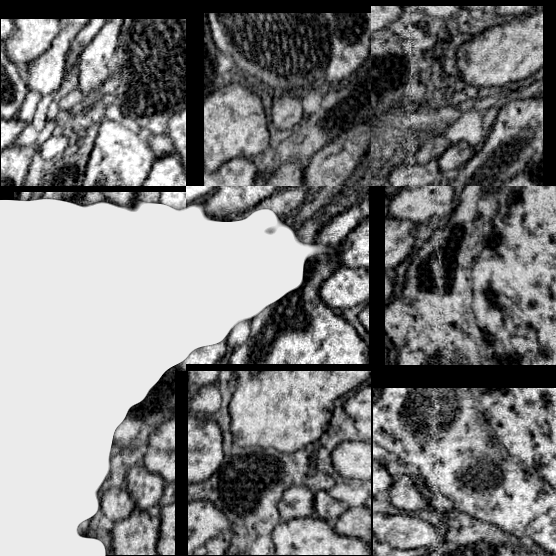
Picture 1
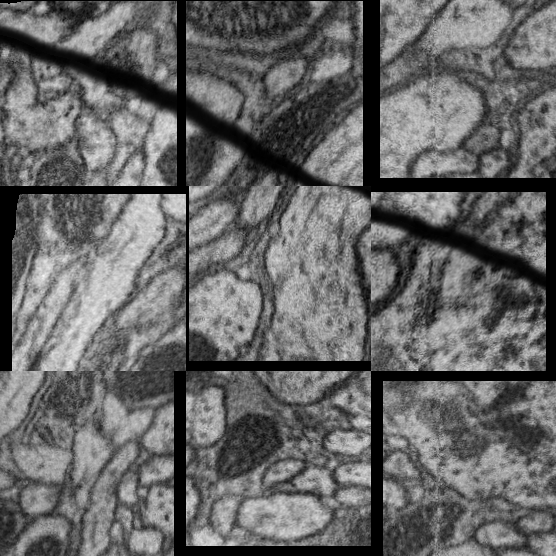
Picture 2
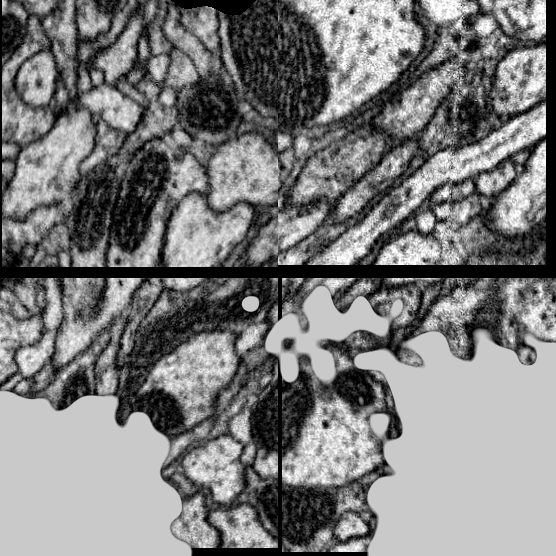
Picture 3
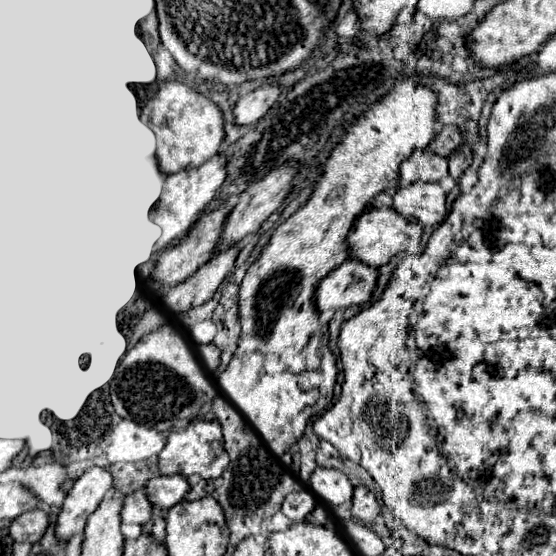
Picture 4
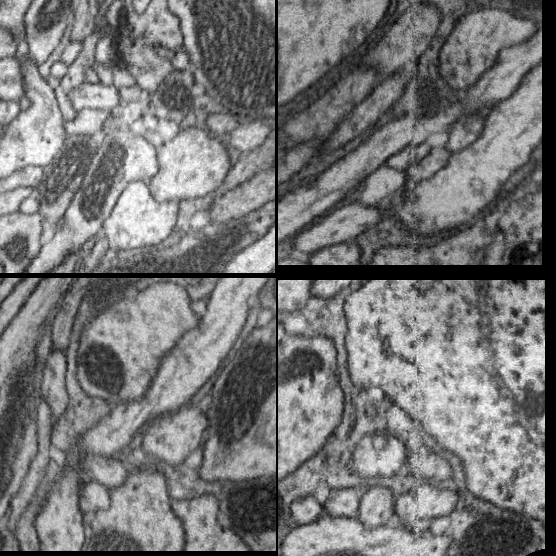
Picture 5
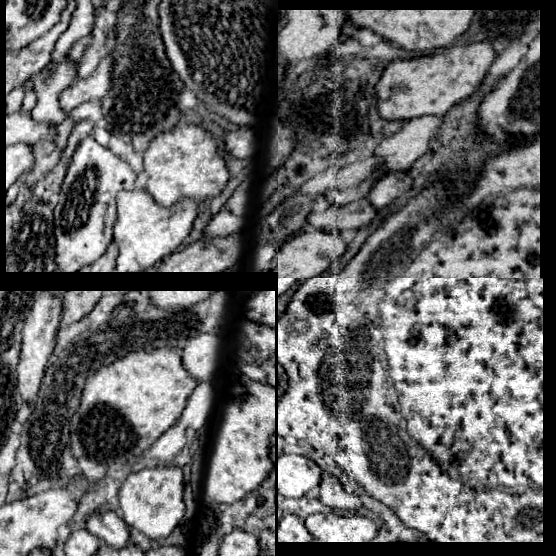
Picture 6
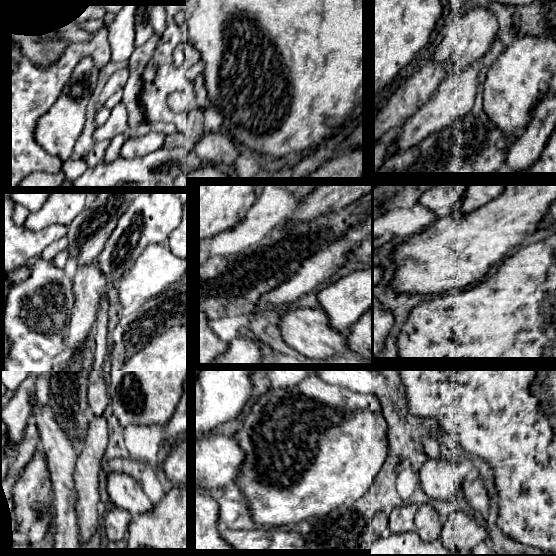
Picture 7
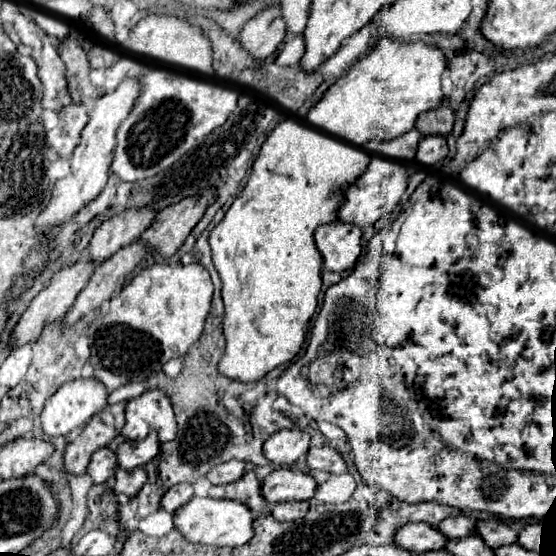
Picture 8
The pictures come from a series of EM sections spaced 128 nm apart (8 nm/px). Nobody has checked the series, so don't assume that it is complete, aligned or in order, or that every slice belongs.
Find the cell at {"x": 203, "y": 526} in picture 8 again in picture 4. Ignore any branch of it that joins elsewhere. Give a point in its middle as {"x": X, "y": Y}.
{"x": 307, "y": 550}

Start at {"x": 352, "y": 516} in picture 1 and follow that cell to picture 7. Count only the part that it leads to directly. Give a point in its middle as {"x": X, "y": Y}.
{"x": 427, "y": 523}

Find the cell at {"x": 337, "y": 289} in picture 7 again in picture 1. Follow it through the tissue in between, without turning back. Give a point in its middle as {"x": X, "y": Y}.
{"x": 435, "y": 197}

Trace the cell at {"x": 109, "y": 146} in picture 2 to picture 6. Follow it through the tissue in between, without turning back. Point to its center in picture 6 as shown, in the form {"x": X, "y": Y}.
{"x": 39, "y": 332}

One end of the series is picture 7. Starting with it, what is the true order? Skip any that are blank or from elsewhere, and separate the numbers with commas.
7, 5, 3, 6, 1, 4, 2, 8

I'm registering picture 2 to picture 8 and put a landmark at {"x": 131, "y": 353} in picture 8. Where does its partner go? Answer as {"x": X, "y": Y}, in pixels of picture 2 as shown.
{"x": 195, "y": 356}

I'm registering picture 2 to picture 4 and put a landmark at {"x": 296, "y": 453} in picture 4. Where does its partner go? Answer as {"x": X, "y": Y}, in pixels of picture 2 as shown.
{"x": 320, "y": 415}

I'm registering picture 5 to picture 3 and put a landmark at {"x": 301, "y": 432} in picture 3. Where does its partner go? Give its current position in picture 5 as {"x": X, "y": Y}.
{"x": 262, "y": 402}

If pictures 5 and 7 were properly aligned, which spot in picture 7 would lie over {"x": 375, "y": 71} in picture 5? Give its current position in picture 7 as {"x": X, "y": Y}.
{"x": 415, "y": 99}

